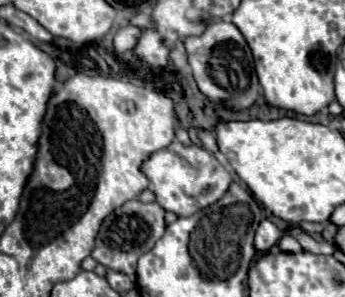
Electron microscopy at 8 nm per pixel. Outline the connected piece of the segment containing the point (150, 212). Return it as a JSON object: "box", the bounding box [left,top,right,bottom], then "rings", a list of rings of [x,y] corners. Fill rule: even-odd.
{"box":[92,199,166,277],"rings":[[[132,199],[118,207],[112,215],[108,215],[96,235],[96,247],[92,251],[92,257],[102,263],[108,269],[120,271],[128,277],[136,275],[136,263],[138,259],[148,253],[156,241],[164,235],[164,215],[166,211],[158,203],[142,203],[140,199]]]}

